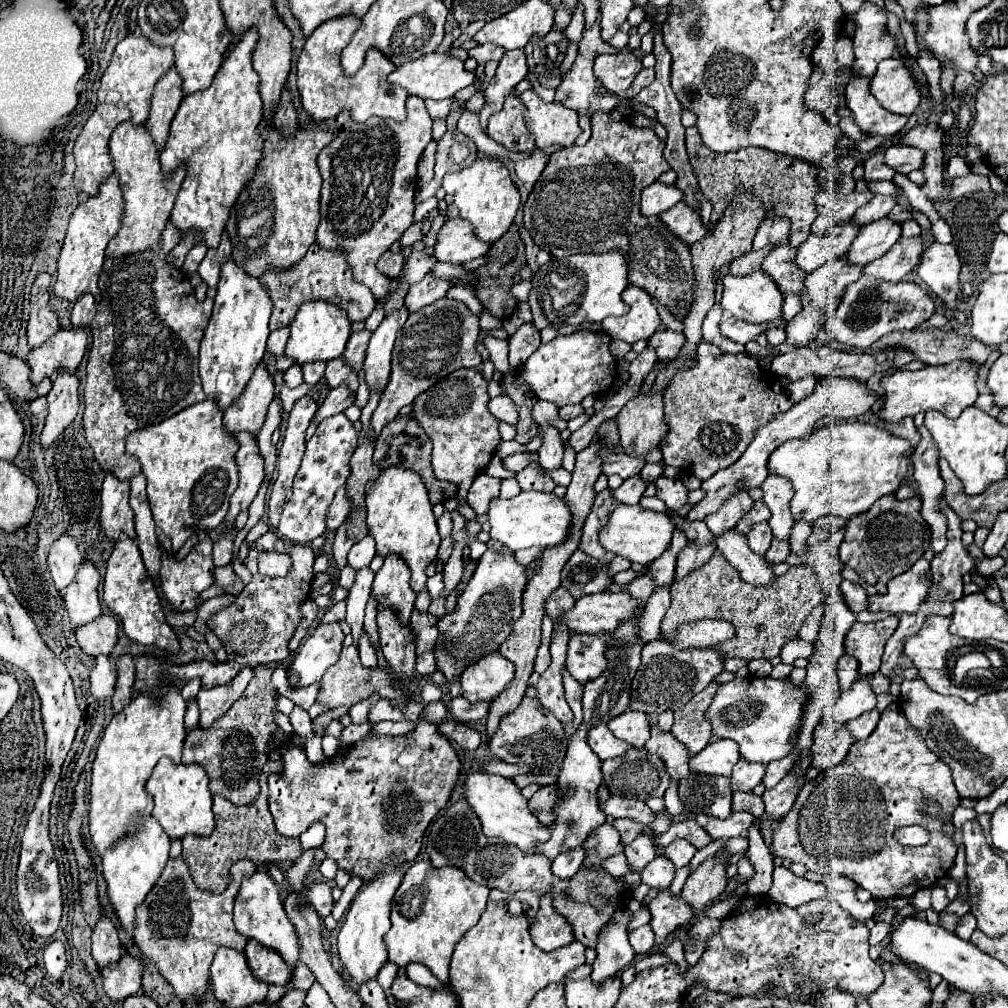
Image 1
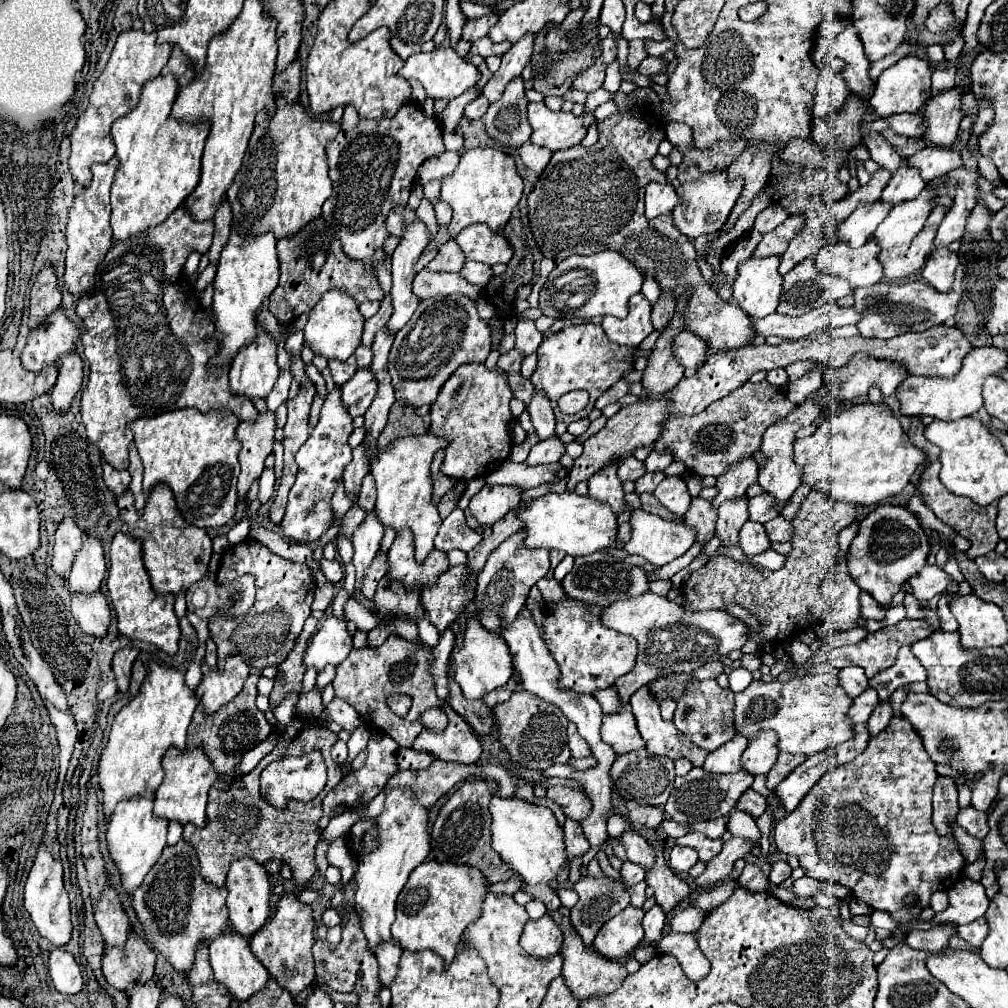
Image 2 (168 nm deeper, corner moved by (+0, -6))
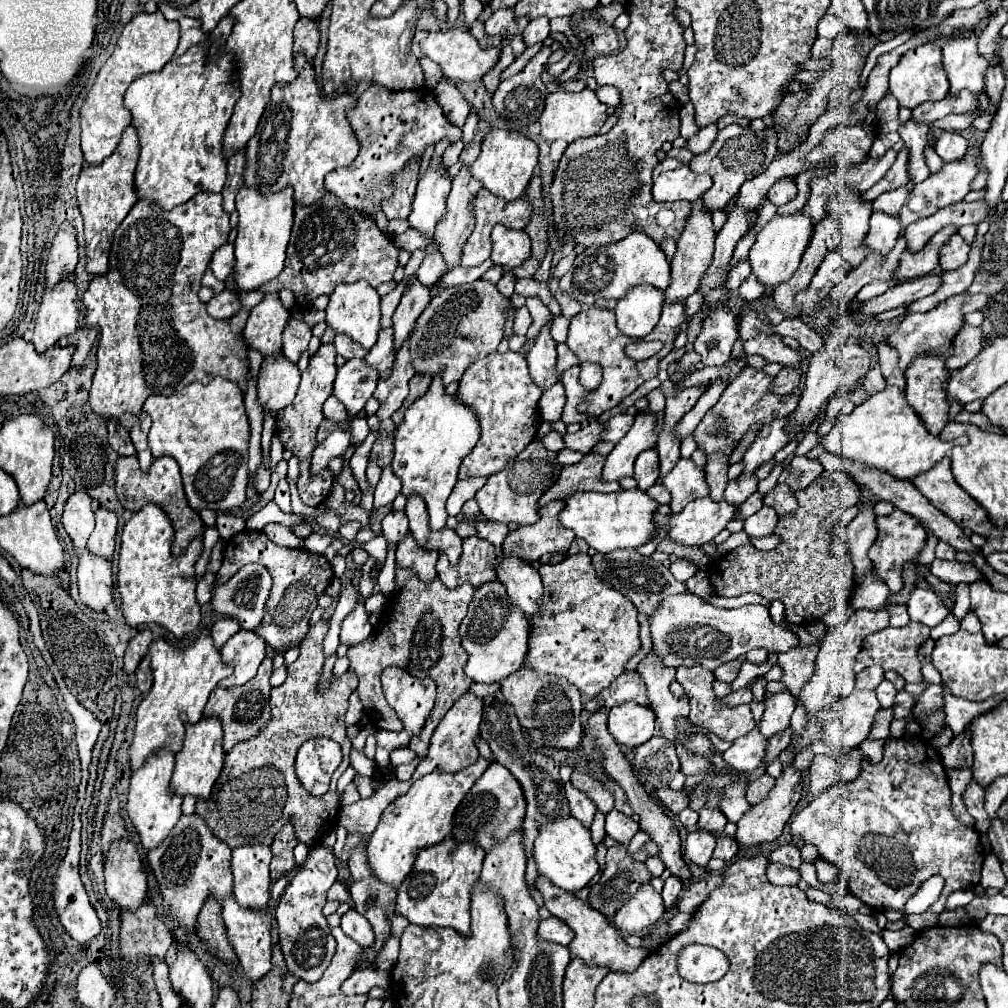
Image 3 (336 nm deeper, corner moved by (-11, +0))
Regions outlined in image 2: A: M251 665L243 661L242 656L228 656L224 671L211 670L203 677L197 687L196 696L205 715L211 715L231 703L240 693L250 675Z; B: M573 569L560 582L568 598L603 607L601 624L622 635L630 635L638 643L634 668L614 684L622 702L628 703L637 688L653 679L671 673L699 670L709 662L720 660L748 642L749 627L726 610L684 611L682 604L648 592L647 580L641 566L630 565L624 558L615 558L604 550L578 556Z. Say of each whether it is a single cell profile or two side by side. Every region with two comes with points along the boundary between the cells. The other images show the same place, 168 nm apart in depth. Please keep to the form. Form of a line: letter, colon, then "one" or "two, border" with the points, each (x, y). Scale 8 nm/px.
A: one
B: two, border (648, 592), (622, 598), (603, 607)

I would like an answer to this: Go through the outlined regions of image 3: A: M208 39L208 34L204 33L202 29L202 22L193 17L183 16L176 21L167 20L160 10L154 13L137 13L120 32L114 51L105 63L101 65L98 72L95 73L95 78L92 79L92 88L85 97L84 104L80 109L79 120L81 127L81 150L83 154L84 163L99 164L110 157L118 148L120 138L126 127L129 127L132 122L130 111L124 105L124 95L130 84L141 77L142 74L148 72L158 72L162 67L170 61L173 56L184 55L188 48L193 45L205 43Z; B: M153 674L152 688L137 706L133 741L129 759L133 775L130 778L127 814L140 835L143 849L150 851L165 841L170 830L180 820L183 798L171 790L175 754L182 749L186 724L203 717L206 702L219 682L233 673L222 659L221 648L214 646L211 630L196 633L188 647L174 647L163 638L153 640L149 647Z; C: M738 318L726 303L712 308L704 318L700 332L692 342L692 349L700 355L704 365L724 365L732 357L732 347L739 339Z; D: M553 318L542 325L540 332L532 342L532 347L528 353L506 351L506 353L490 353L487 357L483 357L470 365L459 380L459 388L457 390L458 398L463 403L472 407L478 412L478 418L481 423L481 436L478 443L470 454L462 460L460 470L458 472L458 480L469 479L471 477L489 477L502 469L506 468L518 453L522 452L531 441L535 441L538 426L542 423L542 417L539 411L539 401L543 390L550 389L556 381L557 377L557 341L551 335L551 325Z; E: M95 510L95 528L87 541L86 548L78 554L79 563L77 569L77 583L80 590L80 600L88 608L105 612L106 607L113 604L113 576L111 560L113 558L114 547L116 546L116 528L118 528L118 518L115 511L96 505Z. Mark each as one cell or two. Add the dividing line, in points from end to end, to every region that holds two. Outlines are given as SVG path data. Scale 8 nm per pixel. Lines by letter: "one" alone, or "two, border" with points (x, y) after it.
A: two, border (177, 20), (178, 43), (174, 51), (175, 55)
B: two, border (174, 754), (168, 748), (159, 749), (151, 753), (133, 771)
C: one
D: two, border (525, 354), (524, 357), (529, 374), (542, 390)
E: two, border (86, 548), (98, 554), (110, 560)

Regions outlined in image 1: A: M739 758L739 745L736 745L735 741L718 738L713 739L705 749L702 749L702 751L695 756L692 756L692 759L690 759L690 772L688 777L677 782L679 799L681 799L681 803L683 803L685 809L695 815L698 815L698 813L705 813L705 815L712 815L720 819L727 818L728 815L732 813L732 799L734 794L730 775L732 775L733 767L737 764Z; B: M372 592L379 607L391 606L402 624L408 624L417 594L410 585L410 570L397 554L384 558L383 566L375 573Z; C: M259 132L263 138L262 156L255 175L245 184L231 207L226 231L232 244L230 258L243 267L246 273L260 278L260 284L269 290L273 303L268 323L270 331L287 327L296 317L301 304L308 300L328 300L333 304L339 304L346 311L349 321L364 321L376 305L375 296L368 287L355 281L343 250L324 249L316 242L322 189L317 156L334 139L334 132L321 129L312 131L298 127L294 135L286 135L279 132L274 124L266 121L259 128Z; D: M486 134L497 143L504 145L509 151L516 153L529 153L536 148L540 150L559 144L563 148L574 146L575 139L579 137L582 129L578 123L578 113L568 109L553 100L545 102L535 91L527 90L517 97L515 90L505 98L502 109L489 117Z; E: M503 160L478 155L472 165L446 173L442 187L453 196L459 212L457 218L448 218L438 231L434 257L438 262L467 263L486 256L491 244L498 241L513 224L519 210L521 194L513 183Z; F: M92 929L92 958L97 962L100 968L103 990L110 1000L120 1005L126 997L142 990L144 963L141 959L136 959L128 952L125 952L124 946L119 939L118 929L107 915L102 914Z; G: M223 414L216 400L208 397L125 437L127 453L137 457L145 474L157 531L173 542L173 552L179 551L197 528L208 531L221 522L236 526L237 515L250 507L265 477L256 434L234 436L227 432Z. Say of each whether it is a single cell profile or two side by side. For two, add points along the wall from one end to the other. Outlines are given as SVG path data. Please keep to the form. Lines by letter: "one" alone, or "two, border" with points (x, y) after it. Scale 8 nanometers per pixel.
A: two, border (690, 771), (710, 773), (729, 776)
B: one
C: two, border (315, 242), (308, 247), (302, 259), (292, 266), (287, 268), (269, 267), (259, 277)
D: two, border (520, 96), (519, 98), (525, 108), (524, 121), (533, 136), (536, 147)
E: two, border (459, 216), (469, 221), (473, 225), (475, 233), (482, 240), (490, 244)
F: two, border (124, 950), (116, 961), (100, 968)
G: two, border (235, 436), (238, 448), (234, 459), (238, 480), (228, 501), (224, 521)

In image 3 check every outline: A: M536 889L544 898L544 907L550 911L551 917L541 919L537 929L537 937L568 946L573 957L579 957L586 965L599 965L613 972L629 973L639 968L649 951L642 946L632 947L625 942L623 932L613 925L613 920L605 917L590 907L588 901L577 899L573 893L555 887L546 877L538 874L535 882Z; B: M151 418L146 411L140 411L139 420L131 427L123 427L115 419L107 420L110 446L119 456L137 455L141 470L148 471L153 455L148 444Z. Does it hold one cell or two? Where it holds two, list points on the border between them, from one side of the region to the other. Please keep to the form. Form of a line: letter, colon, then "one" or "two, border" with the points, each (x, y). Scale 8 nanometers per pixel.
A: two, border (552, 916), (561, 918), (574, 934), (573, 939), (566, 945)
B: two, border (128, 427), (128, 438), (133, 444), (135, 454)

